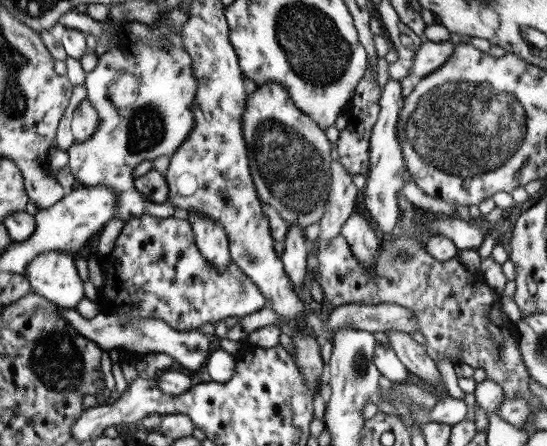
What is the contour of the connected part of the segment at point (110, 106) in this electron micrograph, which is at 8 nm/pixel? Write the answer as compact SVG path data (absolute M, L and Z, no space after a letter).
M179 33L170 34L168 49L155 45L139 45L138 38L129 40L126 49L110 47L100 57L93 70L86 72L84 78L85 96L99 117L99 124L91 138L85 142L75 142L67 148L67 167L77 185L103 186L111 189L116 196L114 217L127 222L130 218L149 215L155 218L167 218L178 215L171 201L156 203L150 201L134 188L131 177L135 166L145 160L152 161L157 156L171 156L193 129L193 100L196 93L196 80L192 73L189 53L183 48Z

